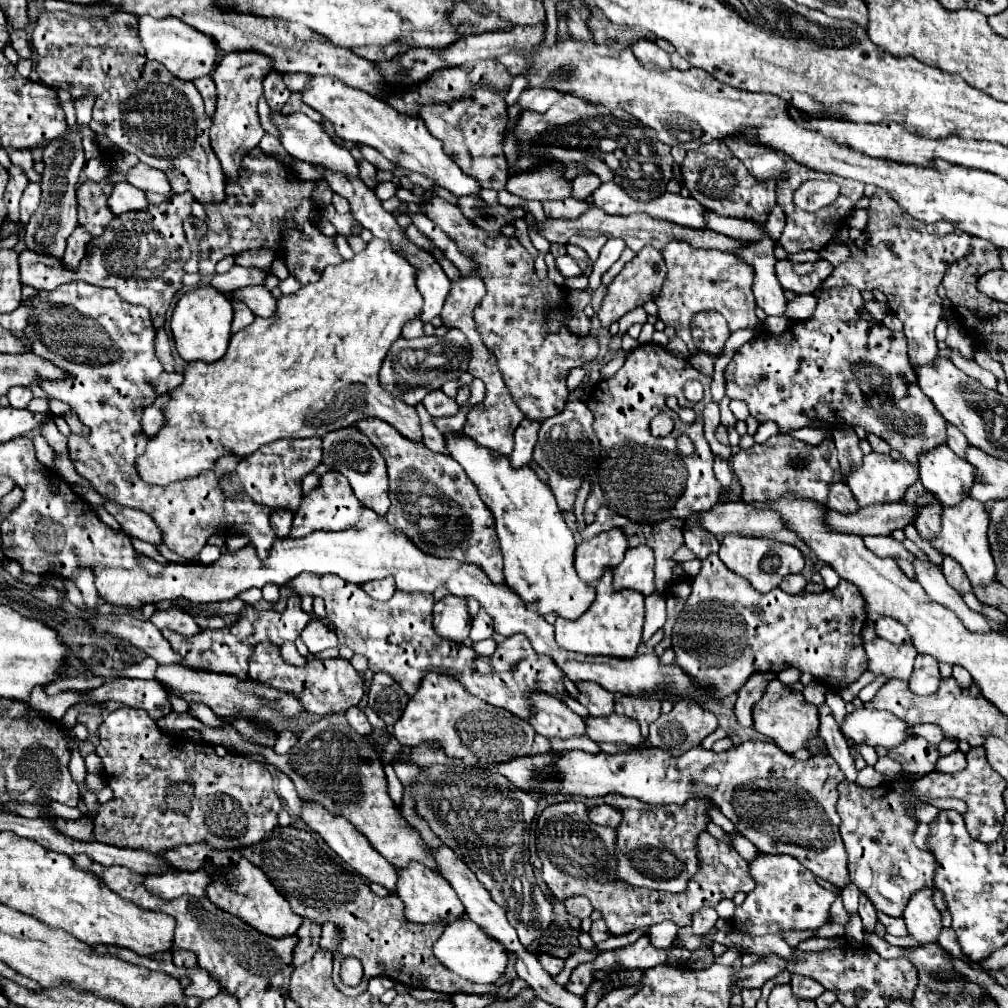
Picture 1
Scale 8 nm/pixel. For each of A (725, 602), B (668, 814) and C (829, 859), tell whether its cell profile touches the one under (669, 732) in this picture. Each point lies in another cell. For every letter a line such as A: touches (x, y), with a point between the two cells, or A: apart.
A: touches (688, 700)
B: apart
C: touches (673, 754)

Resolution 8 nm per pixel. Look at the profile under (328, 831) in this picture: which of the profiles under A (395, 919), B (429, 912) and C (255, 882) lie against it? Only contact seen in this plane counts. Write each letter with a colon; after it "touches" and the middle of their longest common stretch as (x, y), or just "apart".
A: touches (359, 876)
B: touches (396, 881)
C: apart

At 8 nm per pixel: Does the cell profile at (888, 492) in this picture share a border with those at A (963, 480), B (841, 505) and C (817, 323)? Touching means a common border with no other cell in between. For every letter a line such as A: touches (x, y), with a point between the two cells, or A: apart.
A: touches (918, 473)
B: touches (852, 493)
C: touches (909, 462)

